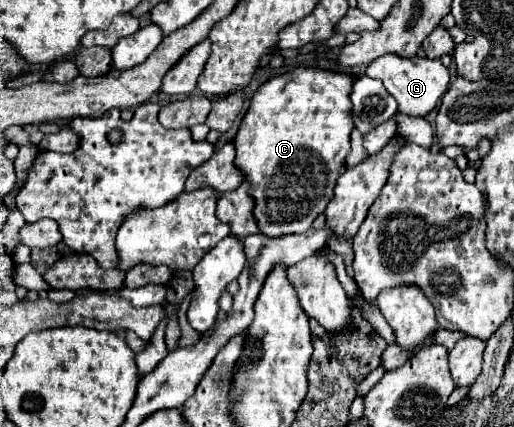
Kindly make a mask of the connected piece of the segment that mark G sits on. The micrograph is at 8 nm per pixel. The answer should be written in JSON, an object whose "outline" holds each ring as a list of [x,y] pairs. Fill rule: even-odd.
{"outline":[[[396,54],[380,56],[366,68],[366,76],[380,78],[386,86],[386,90],[396,98],[398,112],[408,116],[420,116],[426,118],[436,106],[440,96],[448,90],[450,84],[450,70],[440,60],[428,60],[428,58],[400,58]]]}

